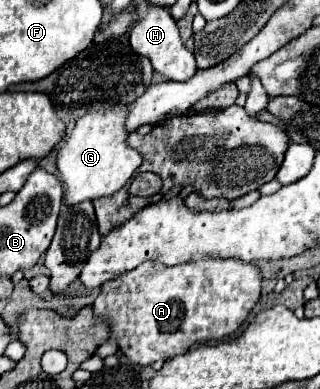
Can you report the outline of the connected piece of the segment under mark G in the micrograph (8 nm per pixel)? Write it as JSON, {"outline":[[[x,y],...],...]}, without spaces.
{"outline":[[[117,106],[109,112],[91,112],[77,120],[71,136],[57,150],[57,170],[63,182],[65,206],[77,206],[85,200],[111,196],[121,190],[141,164],[137,150],[125,146],[125,108]]]}

